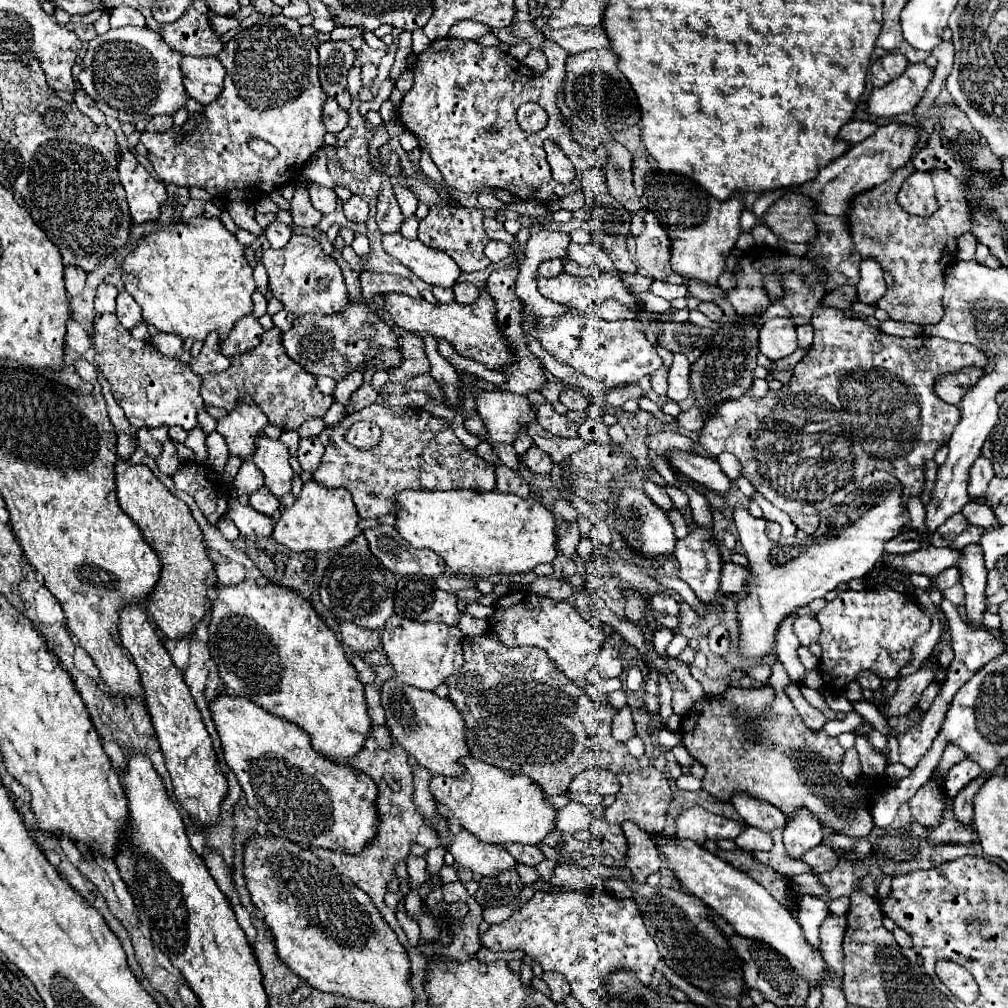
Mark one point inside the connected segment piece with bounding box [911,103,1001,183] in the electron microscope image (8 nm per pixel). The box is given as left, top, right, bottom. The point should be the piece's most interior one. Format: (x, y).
(954, 145)

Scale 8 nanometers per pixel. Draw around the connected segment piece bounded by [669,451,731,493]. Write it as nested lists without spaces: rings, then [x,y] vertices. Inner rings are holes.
[[[673,451],[669,453],[669,463],[685,473],[689,479],[709,487],[709,489],[715,489],[715,491],[729,491],[729,479],[727,475],[721,471],[719,463],[713,461],[713,459],[707,459],[707,457],[699,457],[699,455],[693,455],[693,453],[683,453],[683,451]]]

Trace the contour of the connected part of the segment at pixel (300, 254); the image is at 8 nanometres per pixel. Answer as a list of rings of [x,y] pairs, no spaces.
[[[293,235],[283,249],[263,251],[259,261],[269,273],[269,285],[273,289],[273,295],[295,317],[303,313],[333,315],[333,313],[345,311],[345,307],[349,305],[347,287],[345,287],[341,269],[337,267],[333,257],[323,253],[319,241],[309,235]]]

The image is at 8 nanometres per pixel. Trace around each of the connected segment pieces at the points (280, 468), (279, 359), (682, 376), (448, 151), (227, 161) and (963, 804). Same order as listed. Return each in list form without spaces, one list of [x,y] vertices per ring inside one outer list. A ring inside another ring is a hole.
[[[259,435],[255,441],[255,453],[253,453],[253,463],[263,471],[265,475],[265,487],[281,497],[291,491],[291,477],[293,469],[289,467],[289,451],[281,443],[281,439],[269,439],[265,435]]]
[[[277,327],[265,331],[257,347],[237,357],[231,357],[229,361],[231,365],[227,371],[209,373],[209,377],[201,379],[203,381],[201,397],[205,401],[205,407],[219,407],[229,411],[235,409],[237,399],[241,399],[243,395],[251,395],[251,399],[267,415],[269,423],[287,431],[287,429],[297,429],[309,417],[323,417],[333,403],[333,397],[323,395],[319,391],[315,377],[305,369],[301,369],[301,365],[297,365],[285,353],[281,345],[281,331]]]
[[[675,353],[673,365],[669,367],[669,377],[667,377],[667,397],[671,401],[685,401],[689,395],[689,367],[691,363],[683,353]]]
[[[445,37],[433,41],[417,55],[413,65],[415,83],[395,109],[395,119],[417,137],[419,147],[429,151],[451,189],[473,193],[479,187],[497,187],[525,201],[551,203],[579,191],[583,171],[607,163],[595,157],[593,151],[577,145],[561,123],[557,97],[563,91],[565,59],[569,53],[553,45],[553,41],[543,41],[543,53],[549,63],[549,71],[543,75],[521,65],[499,47],[483,47],[477,41]],[[529,101],[539,103],[549,117],[547,127],[539,133],[525,133],[517,125],[517,107]],[[487,127],[497,127],[497,133],[487,133]],[[545,139],[553,139],[567,159],[571,159],[577,173],[571,183],[559,185],[553,181],[551,165],[543,149]]]
[[[275,15],[261,19],[257,25],[245,31],[239,31],[229,43],[225,43],[223,51],[219,53],[219,61],[227,71],[225,89],[215,101],[204,107],[201,114],[208,118],[207,125],[198,123],[198,114],[194,114],[196,134],[187,134],[181,127],[171,127],[165,133],[143,131],[141,143],[147,147],[149,161],[163,183],[199,185],[211,197],[219,197],[223,201],[257,201],[261,199],[261,193],[271,193],[295,179],[295,173],[301,171],[303,163],[323,147],[325,127],[321,123],[321,111],[327,95],[323,93],[317,77],[319,55],[315,45],[301,37],[301,27],[295,19]],[[251,137],[261,137],[271,145],[277,145],[279,155],[275,159],[257,157],[249,149]]]
[[[983,777],[971,781],[953,801],[953,815],[957,821],[961,821],[963,827],[969,827],[973,823],[973,797],[979,791],[979,787],[983,785]]]

